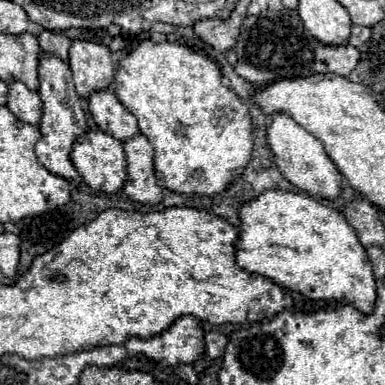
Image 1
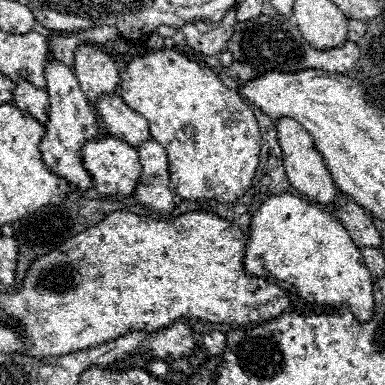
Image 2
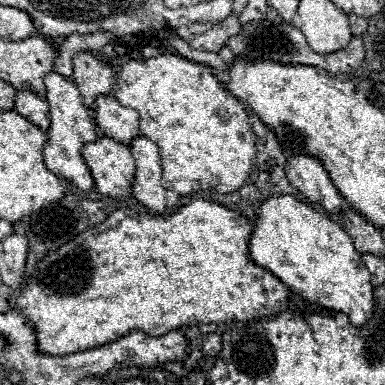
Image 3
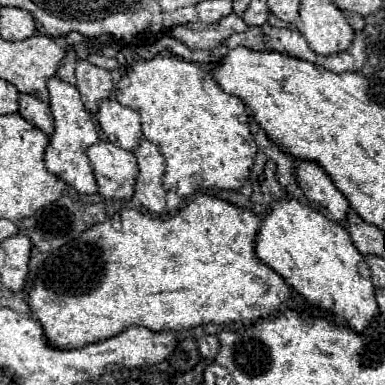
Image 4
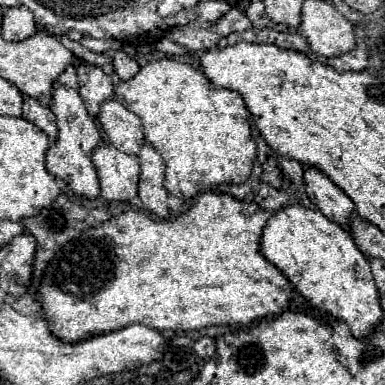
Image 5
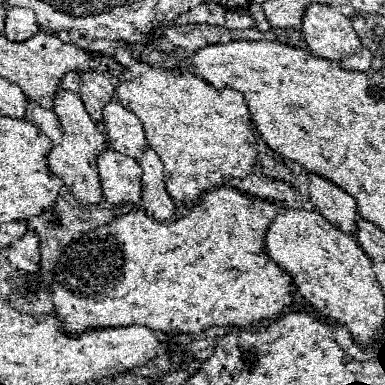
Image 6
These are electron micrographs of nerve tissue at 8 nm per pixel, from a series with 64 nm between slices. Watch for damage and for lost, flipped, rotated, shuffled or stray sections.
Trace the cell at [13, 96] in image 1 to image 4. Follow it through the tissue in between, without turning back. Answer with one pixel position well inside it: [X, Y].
[33, 108]

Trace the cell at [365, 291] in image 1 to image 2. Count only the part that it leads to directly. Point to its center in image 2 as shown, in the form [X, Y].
[286, 242]

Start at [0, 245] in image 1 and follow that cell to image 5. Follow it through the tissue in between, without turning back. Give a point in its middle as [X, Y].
[14, 261]

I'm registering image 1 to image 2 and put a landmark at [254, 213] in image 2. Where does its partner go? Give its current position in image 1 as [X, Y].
[250, 207]

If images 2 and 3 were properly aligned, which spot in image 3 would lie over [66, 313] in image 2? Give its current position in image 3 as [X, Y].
[67, 314]

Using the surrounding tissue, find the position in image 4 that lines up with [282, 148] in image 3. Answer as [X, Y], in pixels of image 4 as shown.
[282, 148]

